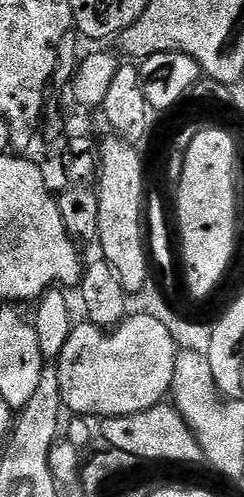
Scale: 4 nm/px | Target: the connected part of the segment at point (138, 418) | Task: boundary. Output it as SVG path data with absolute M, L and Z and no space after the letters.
M163 403L148 407L144 411L136 411L132 415L107 417L101 425L102 437L106 440L107 446L118 451L126 451L138 457L139 462L183 461L184 464L190 465L193 461L203 460L196 435L173 404Z

